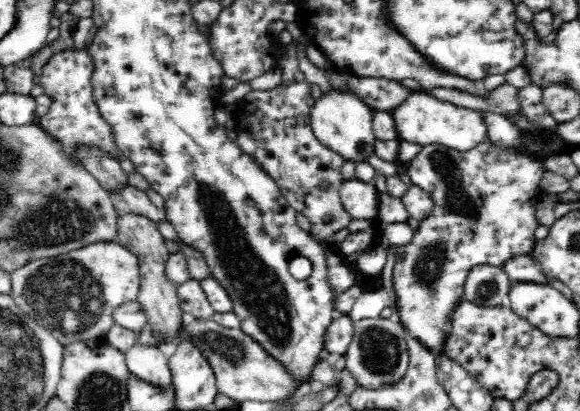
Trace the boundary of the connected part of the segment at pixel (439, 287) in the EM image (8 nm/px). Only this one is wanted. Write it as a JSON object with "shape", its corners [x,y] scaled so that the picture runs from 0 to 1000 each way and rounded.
{"shape":[[[841,336],[824,350],[816,365],[805,370],[791,370],[779,360],[766,358],[764,350],[738,350],[738,358],[731,358],[717,384],[707,397],[698,399],[700,418],[707,428],[707,438],[714,450],[722,453],[728,462],[738,467],[745,487],[748,489],[748,506],[745,506],[745,521],[740,521],[738,530],[728,535],[722,557],[712,569],[710,584],[697,599],[679,599],[681,603],[681,645],[674,667],[674,698],[679,708],[679,723],[683,723],[683,742],[679,754],[681,771],[691,791],[691,805],[702,808],[709,822],[719,827],[724,837],[729,837],[731,847],[755,861],[766,861],[774,866],[769,856],[769,832],[772,832],[772,808],[779,798],[779,774],[783,774],[783,759],[786,749],[795,740],[802,708],[800,691],[807,676],[807,662],[810,662],[819,647],[845,645],[855,650],[866,650],[872,633],[881,630],[895,618],[916,618],[919,613],[924,586],[921,582],[921,560],[928,555],[929,543],[924,538],[924,496],[931,491],[936,474],[931,460],[931,436],[934,426],[941,421],[936,409],[936,399],[931,392],[917,382],[910,382],[900,372],[883,372],[879,367],[862,367],[859,358],[848,358]]]}

